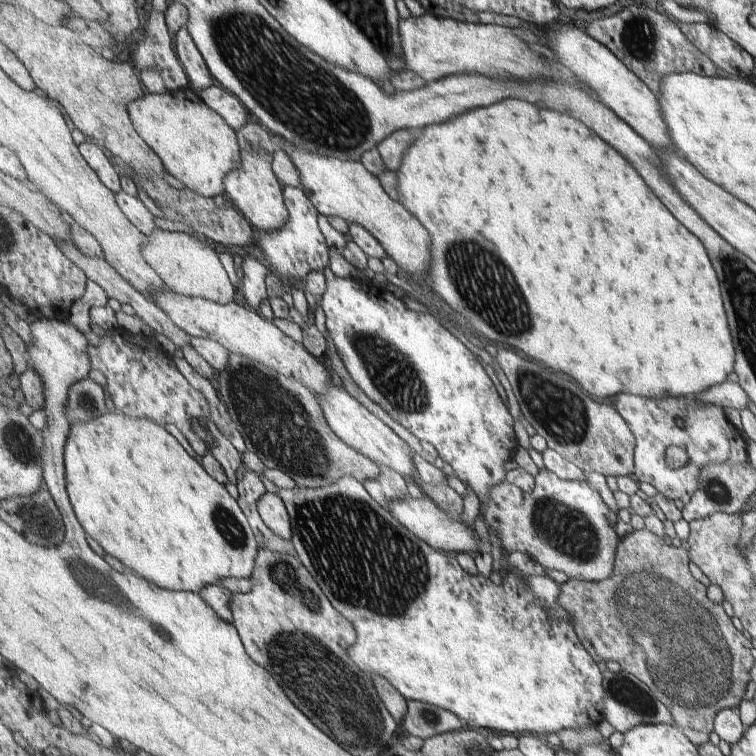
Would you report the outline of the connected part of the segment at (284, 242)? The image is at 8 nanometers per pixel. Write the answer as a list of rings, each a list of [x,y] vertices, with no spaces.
[[[284,185],[283,194],[287,210],[289,210],[289,220],[285,222],[281,230],[256,232],[256,242],[260,245],[262,253],[273,270],[287,280],[295,282],[295,280],[305,279],[313,270],[324,272],[329,266],[329,258],[333,249],[327,244],[319,228],[320,212],[304,190],[295,188],[293,185]]]

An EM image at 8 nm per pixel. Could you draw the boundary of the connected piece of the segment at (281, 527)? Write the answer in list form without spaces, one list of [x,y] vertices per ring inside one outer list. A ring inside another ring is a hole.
[[[270,488],[258,502],[259,512],[265,524],[283,540],[293,540],[292,519],[283,498]]]

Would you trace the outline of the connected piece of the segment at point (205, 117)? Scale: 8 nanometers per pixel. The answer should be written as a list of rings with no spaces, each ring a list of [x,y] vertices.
[[[190,86],[163,94],[146,92],[143,98],[129,104],[129,116],[141,138],[186,188],[209,198],[227,194],[225,178],[239,170],[243,160],[237,130]]]

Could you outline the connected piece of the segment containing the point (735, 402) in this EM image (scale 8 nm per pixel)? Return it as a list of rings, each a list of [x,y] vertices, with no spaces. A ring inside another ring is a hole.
[[[731,381],[713,386],[713,388],[698,394],[696,398],[699,398],[701,402],[709,402],[709,404],[733,408],[737,411],[747,410],[747,404],[751,402],[745,388],[741,384]]]

